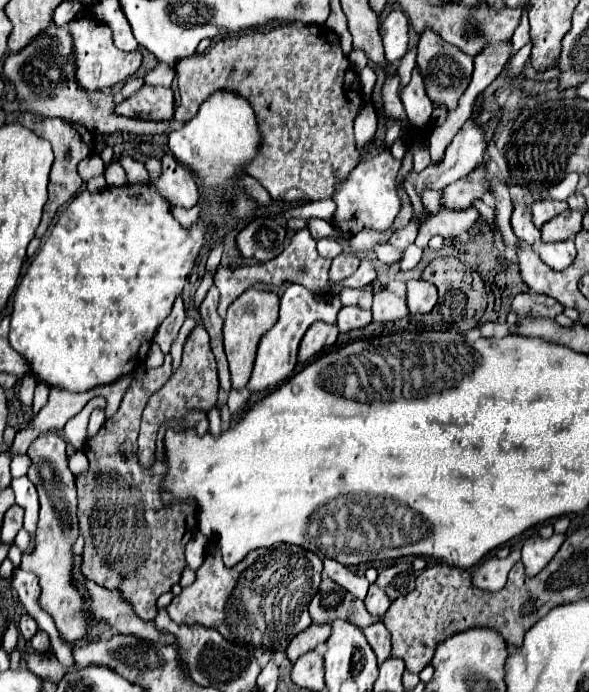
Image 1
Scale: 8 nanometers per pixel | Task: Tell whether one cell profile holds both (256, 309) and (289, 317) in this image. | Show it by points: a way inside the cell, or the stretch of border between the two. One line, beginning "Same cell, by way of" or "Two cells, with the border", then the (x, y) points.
Two cells, with the border (247, 387), (253, 366), (255, 365), (260, 339), (264, 336), (264, 333), (272, 329), (279, 319), (280, 299)

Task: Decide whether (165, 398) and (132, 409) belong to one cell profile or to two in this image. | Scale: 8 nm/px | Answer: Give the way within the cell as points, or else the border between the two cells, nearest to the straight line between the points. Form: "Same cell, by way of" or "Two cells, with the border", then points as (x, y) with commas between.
Two cells, with the border (155, 461), (148, 468), (142, 467), (139, 464), (137, 438), (142, 413), (148, 399), (167, 383), (167, 378), (172, 376), (173, 373)

